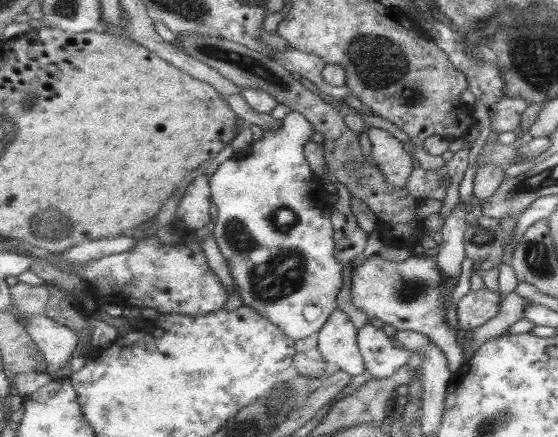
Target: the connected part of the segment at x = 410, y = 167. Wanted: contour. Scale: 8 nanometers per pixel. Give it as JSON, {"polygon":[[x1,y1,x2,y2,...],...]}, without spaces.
{"polygon":[[371,128,369,137,372,142,372,154,376,164,384,170,388,181,396,187,408,188,415,168,411,153,405,150,404,143,395,138,389,130]]}

